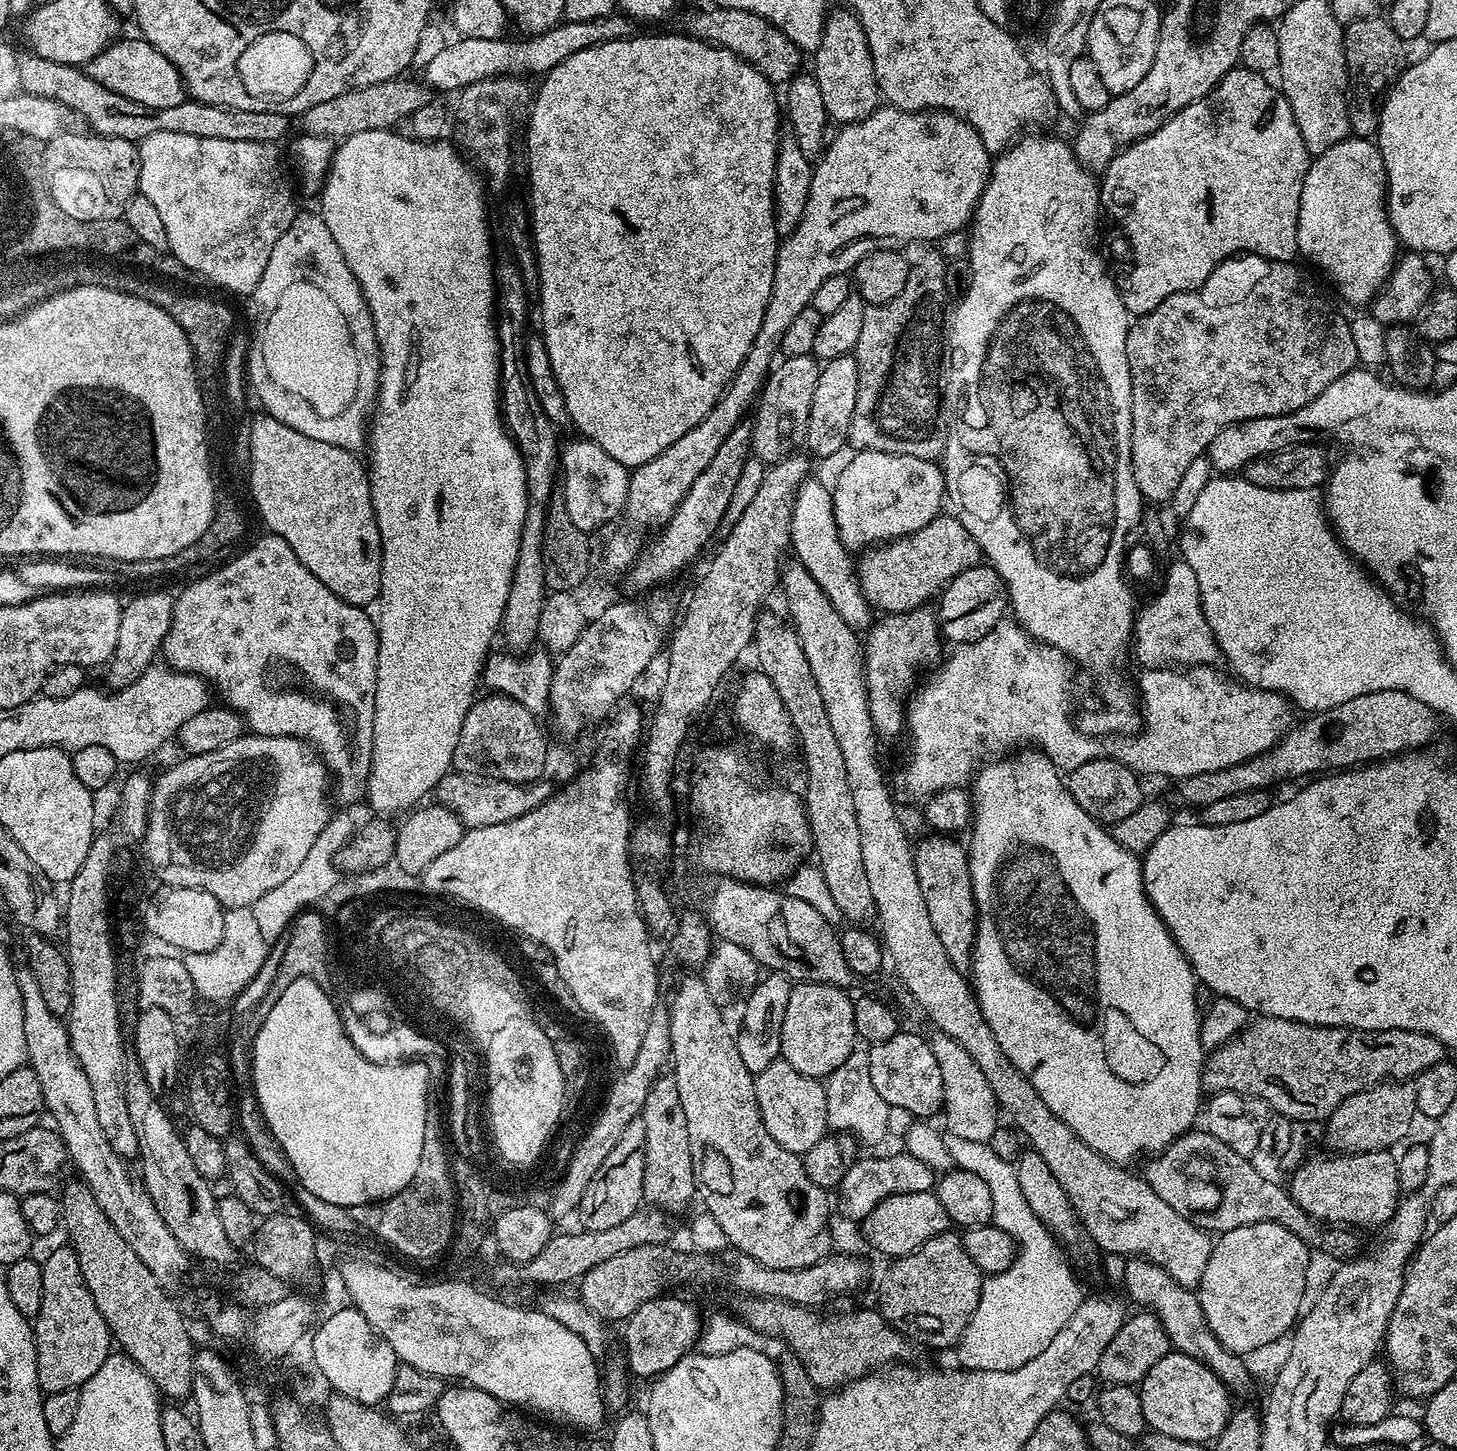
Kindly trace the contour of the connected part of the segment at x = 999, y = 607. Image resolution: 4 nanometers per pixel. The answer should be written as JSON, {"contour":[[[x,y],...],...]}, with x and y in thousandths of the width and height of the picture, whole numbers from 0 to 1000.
{"contour":[[[677,387],[669,389],[666,393],[660,393],[649,405],[644,411],[644,435],[649,442],[654,445],[668,444],[671,440],[679,437],[686,427],[690,427],[693,419],[692,405],[689,399]]]}

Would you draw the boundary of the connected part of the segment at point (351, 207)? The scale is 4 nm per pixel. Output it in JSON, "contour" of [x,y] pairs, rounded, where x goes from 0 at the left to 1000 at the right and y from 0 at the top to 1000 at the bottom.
{"contour":[[[261,89],[261,90],[252,90],[252,90],[251,90],[251,91],[251,91],[251,92],[246,92],[246,92],[243,92],[243,94],[242,94],[242,94],[237,94],[237,95],[236,95],[236,96],[234,96],[234,96],[233,96],[233,97],[233,97],[233,99],[232,99],[232,101],[231,101],[231,102],[231,102],[231,103],[230,103],[230,104],[229,104],[229,106],[228,106],[228,114],[227,114],[227,114],[226,114],[226,117],[226,117],[226,118],[225,118],[225,121],[224,121],[224,122],[224,122],[224,123],[223,123],[223,123],[222,123],[222,128],[222,128],[222,130],[220,130],[220,130],[220,130],[220,132],[219,132],[219,133],[218,133],[218,137],[220,137],[220,141],[218,141],[218,145],[219,145],[219,147],[220,147],[220,149],[220,149],[220,150],[221,150],[221,151],[222,151],[222,152],[223,152],[223,153],[224,153],[224,156],[225,156],[225,157],[226,157],[226,159],[226,159],[226,161],[229,161],[229,167],[232,167],[232,172],[235,172],[235,178],[237,178],[237,183],[240,183],[240,186],[241,186],[241,187],[242,187],[242,188],[242,188],[242,189],[243,189],[243,192],[244,192],[244,192],[244,192],[244,194],[245,194],[245,194],[246,194],[246,197],[246,197],[246,198],[247,198],[247,199],[248,199],[248,200],[248,200],[248,203],[249,203],[249,203],[250,203],[250,205],[251,205],[251,205],[251,205],[251,208],[252,208],[252,209],[253,209],[253,213],[253,213],[253,214],[254,214],[254,216],[255,216],[255,217],[255,217],[255,221],[256,221],[256,222],[257,222],[257,227],[257,227],[257,228],[258,228],[258,232],[259,232],[259,233],[259,233],[259,237],[260,237],[260,238],[261,238],[261,268],[260,268],[260,269],[259,269],[259,270],[258,270],[258,271],[257,271],[257,281],[257,281],[257,283],[258,283],[258,281],[259,281],[259,283],[259,283],[259,283],[261,283],[261,285],[259,285],[259,285],[259,285],[259,287],[258,287],[258,287],[257,287],[257,287],[257,287],[257,286],[256,286],[256,287],[255,287],[255,287],[255,287],[255,289],[254,289],[254,297],[253,297],[253,299],[253,299],[253,302],[252,302],[252,304],[251,304],[251,312],[252,312],[252,312],[253,312],[253,314],[253,314],[253,315],[253,315],[253,314],[252,314],[252,316],[253,316],[253,317],[253,317],[253,318],[254,318],[254,319],[253,319],[253,320],[253,320],[253,320],[252,320],[252,323],[253,323],[253,334],[253,334],[253,335],[254,335],[254,338],[255,338],[255,338],[255,338],[255,348],[256,348],[256,349],[257,349],[257,354],[257,354],[257,355],[258,355],[258,359],[259,359],[259,360],[259,360],[259,368],[260,368],[260,369],[261,369],[261,373],[261,373],[261,374],[262,374],[262,401],[261,401],[261,402],[261,402],[261,409],[260,409],[260,411],[259,411],[259,420],[260,420],[260,419],[261,419],[261,425],[260,425],[260,424],[259,424],[259,435],[260,435],[260,437],[261,437],[261,445],[260,445],[260,445],[259,445],[259,467],[259,467],[259,468],[258,468],[258,478],[257,478],[257,478],[257,478],[257,520],[256,520],[256,520],[255,520],[255,527],[255,527],[255,528],[254,528],[254,533],[253,533],[253,534],[253,534],[253,545],[252,545],[252,547],[251,547],[251,554],[253,554],[253,555],[254,555],[254,556],[255,556],[255,557],[256,557],[256,558],[257,558],[257,559],[258,559],[258,560],[256,560],[256,560],[257,560],[257,562],[258,562],[258,562],[259,562],[259,563],[261,563],[261,564],[270,564],[270,563],[269,563],[269,562],[272,562],[272,562],[272,562],[272,562],[272,562],[272,563],[274,563],[274,562],[275,562],[275,562],[275,562],[275,561],[277,561],[277,560],[279,560],[279,560],[280,560],[280,559],[281,559],[281,558],[283,558],[283,558],[285,558],[285,557],[286,557],[286,556],[286,556],[286,555],[288,555],[288,554],[288,554],[288,553],[289,553],[289,552],[290,552],[290,551],[291,551],[291,551],[292,551],[292,549],[291,549],[291,550],[290,550],[290,549],[291,549],[291,548],[292,548],[292,547],[293,547],[293,546],[294,546],[294,548],[294,548],[294,547],[296,547],[296,546],[296,546],[296,545],[297,545],[297,544],[299,544],[299,542],[299,542],[299,540],[301,540],[301,538],[302,538],[302,538],[303,538],[303,536],[304,536],[304,535],[305,535],[305,533],[306,533],[306,533],[307,533],[307,531],[309,531],[309,530],[310,530],[310,529],[310,529],[310,523],[311,523],[311,522],[312,522],[312,514],[314,514],[314,506],[317,506],[317,498],[318,498],[318,497],[318,497],[318,496],[319,496],[319,495],[320,495],[320,492],[321,492],[321,491],[321,491],[321,490],[322,490],[322,489],[323,489],[323,487],[323,487],[323,486],[324,486],[324,483],[325,483],[325,482],[326,482],[326,482],[327,482],[327,480],[328,480],[328,476],[327,476],[327,477],[327,477],[327,471],[327,471],[327,474],[328,474],[328,469],[329,469],[329,469],[329,469],[329,468],[330,468],[330,466],[331,466],[331,464],[332,464],[332,462],[332,462],[332,456],[333,456],[333,455],[334,455],[334,454],[335,454],[335,453],[336,453],[336,451],[336,451],[336,450],[337,450],[337,449],[338,449],[338,449],[338,449],[338,447],[338,447],[338,440],[339,440],[339,440],[340,440],[340,438],[340,438],[340,440],[341,440],[341,438],[342,438],[342,436],[342,436],[342,436],[343,436],[343,435],[344,435],[344,433],[345,433],[345,431],[345,431],[345,429],[346,429],[346,418],[347,418],[347,418],[347,418],[347,412],[348,412],[348,411],[349,411],[349,410],[349,410],[349,409],[350,409],[350,401],[351,401],[351,400],[351,400],[351,399],[352,399],[352,398],[353,398],[353,390],[353,390],[353,389],[354,389],[354,388],[355,388],[355,387],[356,387],[356,374],[356,374],[356,373],[357,373],[357,371],[358,371],[358,371],[358,371],[358,363],[359,363],[359,362],[360,362],[360,358],[360,358],[360,357],[361,357],[361,351],[362,351],[362,351],[362,351],[362,336],[362,336],[362,335],[361,335],[361,324],[360,324],[360,323],[360,323],[360,319],[359,319],[359,318],[358,318],[358,316],[358,316],[358,315],[357,315],[357,311],[356,311],[356,310],[355,310],[355,309],[354,309],[354,305],[353,305],[353,305],[353,305],[353,304],[352,304],[352,303],[351,303],[351,300],[350,300],[350,298],[349,298],[349,296],[348,296],[348,295],[347,295],[347,294],[346,294],[346,288],[345,288],[345,287],[344,287],[344,285],[343,285],[343,237],[342,237],[342,236],[342,236],[342,235],[340,235],[340,221],[340,221],[340,220],[339,220],[339,218],[340,218],[340,218],[340,218],[340,217],[341,217],[341,215],[342,215],[342,212],[341,212],[341,210],[340,210],[340,209],[341,209],[341,207],[342,207],[342,185],[341,185],[341,183],[340,183],[340,183],[339,183],[339,183],[338,183],[338,160],[337,160],[337,159],[336,159],[336,158],[335,158],[335,141],[334,141],[334,139],[334,139],[334,139],[332,139],[332,132],[333,132],[333,133],[334,133],[334,130],[333,130],[333,127],[332,127],[332,127],[332,127],[332,126],[331,126],[331,124],[330,124],[330,122],[329,122],[329,121],[329,121],[329,121],[327,121],[327,119],[327,119],[327,119],[326,119],[326,118],[325,118],[325,116],[324,116],[324,116],[323,116],[323,115],[323,115],[323,113],[322,113],[322,111],[321,111],[321,110],[321,110],[321,110],[319,110],[319,108],[318,108],[318,108],[318,108],[318,107],[316,107],[316,105],[316,105],[316,105],[315,105],[315,104],[314,104],[314,103],[313,103],[313,102],[312,102],[312,101],[311,101],[311,100],[310,100],[310,99],[310,99],[310,99],[308,99],[308,99],[309,99],[309,100],[307,100],[307,99],[305,99],[305,99],[305,99],[305,98],[294,98],[294,97],[293,97],[293,96],[286,96],[286,96],[285,96],[285,95],[283,95],[283,94],[283,94],[283,94],[282,94],[282,93],[280,93],[280,92],[278,92],[278,94],[274,94],[274,92],[273,92],[273,92],[272,92],[272,91],[273,91],[273,90],[272,90],[272,90],[267,90],[267,89]]]}

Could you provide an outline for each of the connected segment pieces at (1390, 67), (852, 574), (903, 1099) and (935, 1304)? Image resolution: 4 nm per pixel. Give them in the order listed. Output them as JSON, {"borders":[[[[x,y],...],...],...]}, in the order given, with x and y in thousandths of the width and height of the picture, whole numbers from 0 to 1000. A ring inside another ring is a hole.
{"borders":[[[[946,10],[922,17],[922,37],[927,61],[925,87],[929,94],[942,95],[946,92],[947,76],[951,65],[967,43],[966,33],[964,28],[957,23],[952,13]]],[[[555,329],[549,333],[549,336],[546,338],[545,349],[544,349],[544,374],[543,380],[546,380],[546,385],[549,389],[558,397],[559,401],[566,408],[567,412],[572,418],[572,420],[577,424],[581,431],[587,434],[596,434],[600,429],[600,420],[596,416],[596,413],[592,409],[590,398],[588,396],[588,389],[586,388],[585,381],[578,374],[577,366],[572,357],[572,346],[569,334],[565,334],[563,331]]],[[[618,710],[614,713],[614,715],[598,720],[595,726],[597,729],[597,746],[600,746],[610,762],[621,763],[628,771],[640,771],[642,766],[643,768],[647,764],[647,743],[633,713],[631,715],[629,711]]],[[[651,848],[638,853],[629,863],[613,868],[604,882],[603,903],[611,914],[614,914],[624,924],[635,926],[637,929],[651,929],[657,926],[663,917],[668,903],[671,903],[674,877],[663,864],[662,855],[655,848]]]]}

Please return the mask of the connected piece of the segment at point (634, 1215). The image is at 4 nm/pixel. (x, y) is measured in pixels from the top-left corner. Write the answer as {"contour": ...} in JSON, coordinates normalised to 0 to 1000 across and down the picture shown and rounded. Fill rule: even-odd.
{"contour":[[[447,831],[432,835],[424,845],[418,845],[416,848],[405,848],[404,849],[387,849],[380,851],[367,867],[360,871],[343,870],[340,874],[340,882],[343,885],[354,885],[360,882],[362,885],[390,885],[397,883],[408,873],[416,870],[416,867],[421,867],[421,864],[430,864],[430,861],[435,861],[444,857],[458,858],[461,852],[461,844],[459,836]]]}

